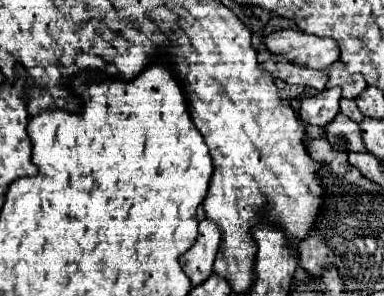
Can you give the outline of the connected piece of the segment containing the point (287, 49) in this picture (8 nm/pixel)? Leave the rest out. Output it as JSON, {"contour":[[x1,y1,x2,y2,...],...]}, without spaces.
{"contour":[[292,29,264,37,264,45,270,53,312,69,326,69,340,57,340,49,334,39,320,39]]}

